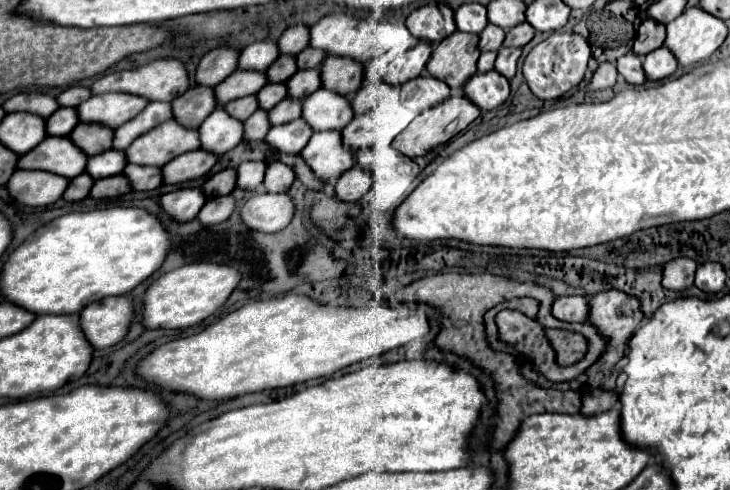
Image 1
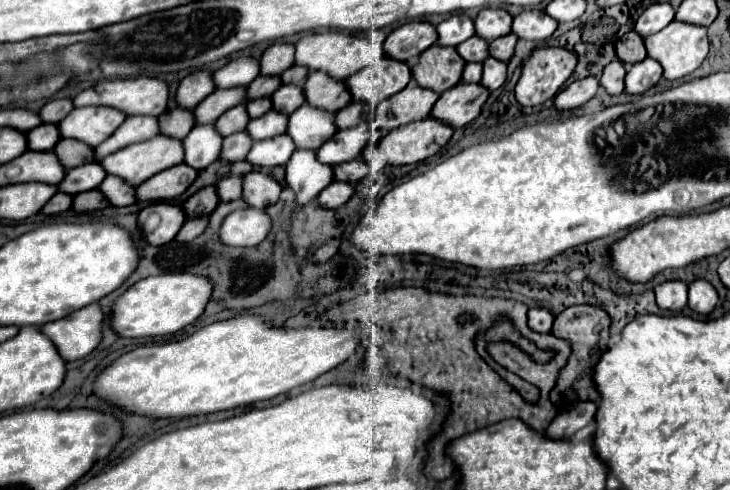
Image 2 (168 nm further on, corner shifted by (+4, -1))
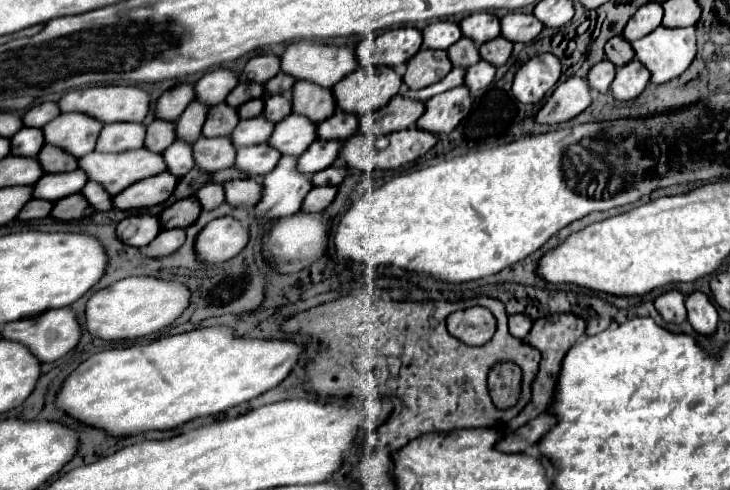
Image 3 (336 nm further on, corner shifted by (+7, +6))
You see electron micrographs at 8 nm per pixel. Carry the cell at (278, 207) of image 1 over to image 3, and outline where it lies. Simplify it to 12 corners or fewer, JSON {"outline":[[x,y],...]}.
{"outline":[[217,217],[197,237],[199,259],[221,263],[249,241],[249,225]]}

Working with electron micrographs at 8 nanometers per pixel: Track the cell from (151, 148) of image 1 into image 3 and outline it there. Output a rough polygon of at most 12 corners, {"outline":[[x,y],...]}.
{"outline":[[93,151],[79,159],[111,195],[163,173],[163,155]]}

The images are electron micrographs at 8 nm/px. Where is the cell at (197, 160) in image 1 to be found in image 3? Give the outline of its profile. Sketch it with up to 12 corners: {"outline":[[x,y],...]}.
{"outline":[[163,171],[115,195],[121,211],[159,205],[171,197],[177,177]]}

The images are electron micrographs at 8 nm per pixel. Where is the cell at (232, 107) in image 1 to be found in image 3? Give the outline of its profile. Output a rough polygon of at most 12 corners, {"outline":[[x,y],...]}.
{"outline":[[227,103],[213,105],[203,137],[231,135],[239,113]]}

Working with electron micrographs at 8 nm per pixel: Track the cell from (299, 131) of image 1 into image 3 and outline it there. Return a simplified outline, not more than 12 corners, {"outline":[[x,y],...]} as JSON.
{"outline":[[267,143],[239,147],[235,167],[249,177],[275,169],[281,153]]}

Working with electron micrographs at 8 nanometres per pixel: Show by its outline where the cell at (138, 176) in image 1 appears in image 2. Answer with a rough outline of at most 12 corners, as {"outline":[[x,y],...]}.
{"outline":[[114,176],[104,178],[100,192],[112,206],[136,202],[136,190]]}

